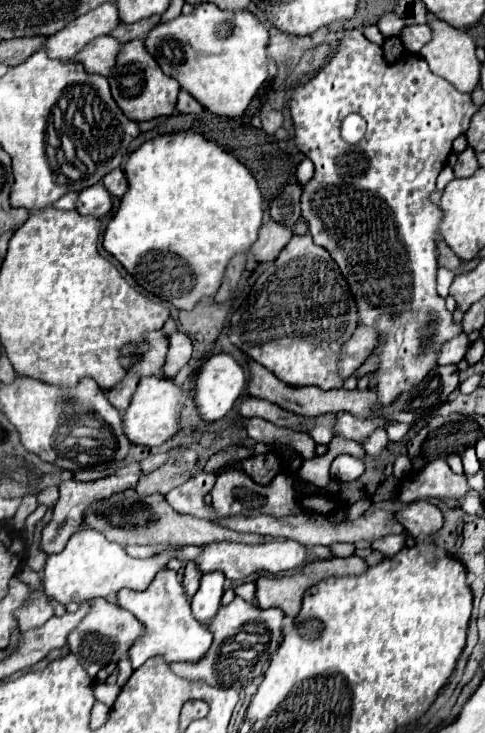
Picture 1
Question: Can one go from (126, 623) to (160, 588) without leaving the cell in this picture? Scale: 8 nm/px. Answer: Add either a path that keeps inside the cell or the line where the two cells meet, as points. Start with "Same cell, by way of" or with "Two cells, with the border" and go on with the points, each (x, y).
Two cells, with the border (117, 603), (118, 606), (134, 614), (143, 624), (143, 627), (145, 627), (145, 635), (133, 645), (133, 648), (130, 648), (128, 658)

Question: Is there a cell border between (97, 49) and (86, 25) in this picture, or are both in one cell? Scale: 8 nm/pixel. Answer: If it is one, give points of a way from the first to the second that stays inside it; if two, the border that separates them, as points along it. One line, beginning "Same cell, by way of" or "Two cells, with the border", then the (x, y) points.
Two cells, with the border (73, 61), (73, 59), (90, 42), (92, 42), (92, 40), (98, 39), (100, 36), (110, 35)

